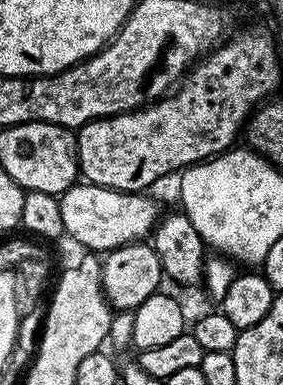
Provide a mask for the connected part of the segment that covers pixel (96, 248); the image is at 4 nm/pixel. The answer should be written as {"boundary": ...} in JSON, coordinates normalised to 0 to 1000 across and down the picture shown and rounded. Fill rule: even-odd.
{"boundary":[[[279,473],[212,509],[212,564],[226,564],[226,603],[318,657],[403,652],[442,631],[512,623],[565,569],[555,522],[523,509],[516,501],[399,496],[389,486]]]}

